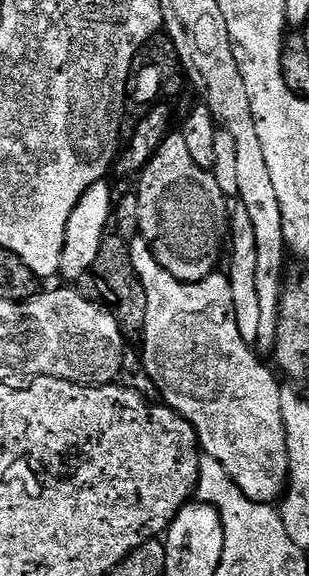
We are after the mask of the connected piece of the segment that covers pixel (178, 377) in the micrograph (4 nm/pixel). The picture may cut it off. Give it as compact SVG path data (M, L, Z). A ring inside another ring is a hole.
M135 239L130 253L132 266L142 280L148 298L140 355L152 382L156 382L159 397L165 407L179 412L192 425L201 451L207 456L214 456L216 462L228 470L232 482L236 482L249 500L273 505L285 493L288 478L288 446L282 417L283 385L278 384L277 378L262 365L263 357L244 342L244 338L240 338L229 275L222 273L221 276L221 271L215 270L198 284L184 284L158 265L145 240Z

